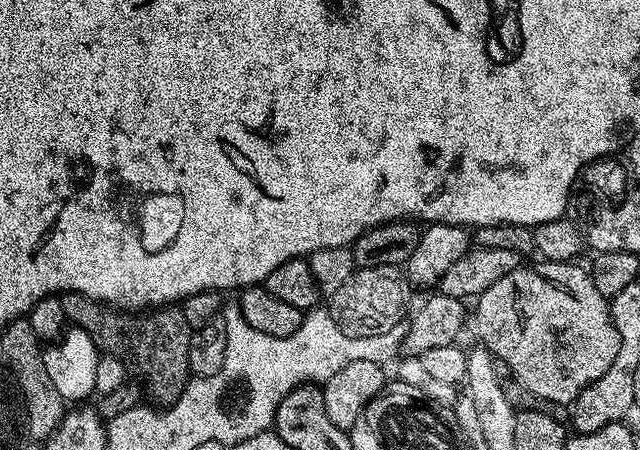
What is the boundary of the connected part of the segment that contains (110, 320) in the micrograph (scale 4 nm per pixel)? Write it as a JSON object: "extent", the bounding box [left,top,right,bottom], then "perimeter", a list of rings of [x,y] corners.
{"extent":[59,293,194,407],"perimeter":[[[62,293],[59,299],[65,322],[86,331],[101,354],[119,357],[135,376],[137,373],[147,396],[149,393],[156,400],[153,402],[167,407],[180,398],[190,380],[190,339],[194,332],[186,323],[183,308],[156,307],[133,315],[110,305],[102,305],[81,293]]]}

